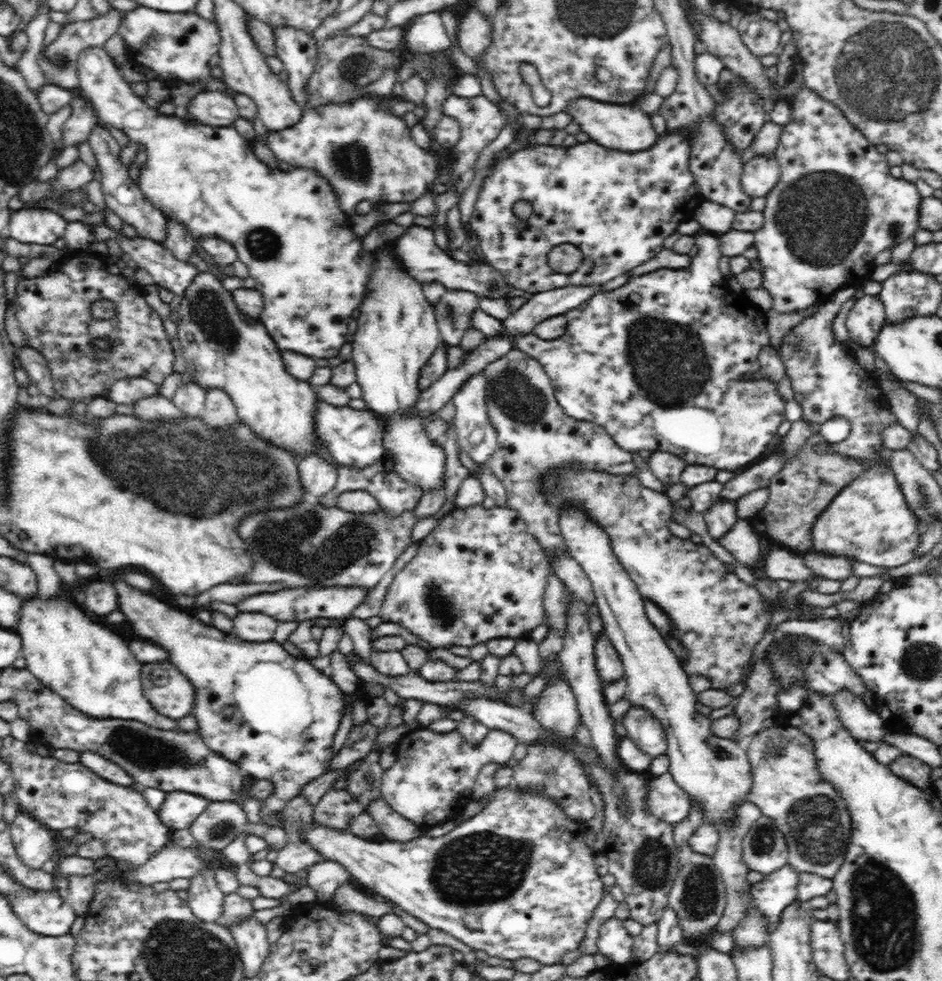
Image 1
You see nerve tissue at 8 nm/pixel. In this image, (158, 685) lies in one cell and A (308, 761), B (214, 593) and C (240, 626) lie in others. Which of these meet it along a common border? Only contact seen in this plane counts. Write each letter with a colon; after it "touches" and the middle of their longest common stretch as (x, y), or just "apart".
A: touches (189, 679)
B: apart
C: apart

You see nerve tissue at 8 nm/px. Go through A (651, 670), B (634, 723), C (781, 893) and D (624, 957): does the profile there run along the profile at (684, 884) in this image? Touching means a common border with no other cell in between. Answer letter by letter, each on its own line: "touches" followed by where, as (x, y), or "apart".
A: touches (698, 809)
B: apart
C: apart
D: apart

